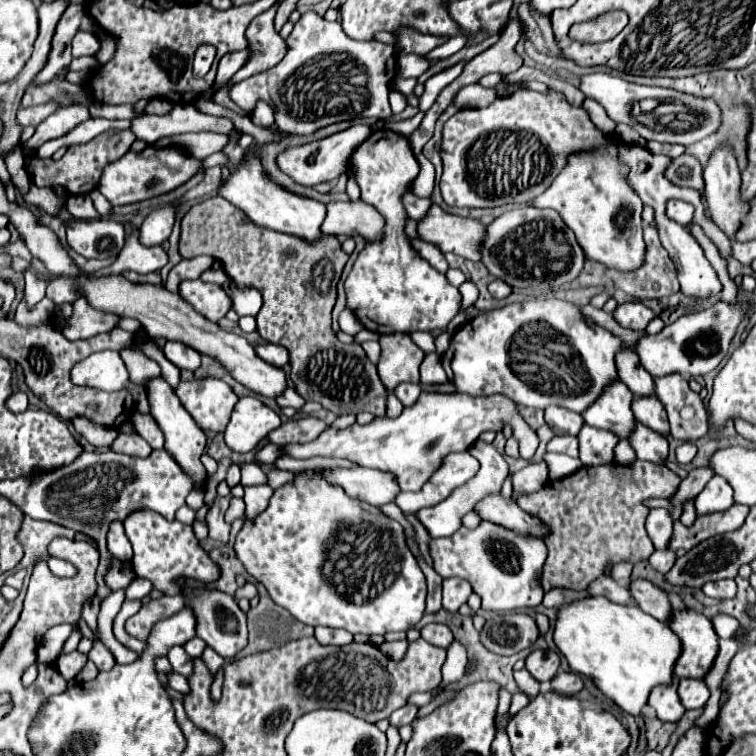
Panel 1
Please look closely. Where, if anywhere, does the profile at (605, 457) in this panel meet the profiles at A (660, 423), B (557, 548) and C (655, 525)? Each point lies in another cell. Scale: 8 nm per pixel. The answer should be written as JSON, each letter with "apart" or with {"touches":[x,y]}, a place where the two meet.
{"A":"apart","B":{"touches":[598,465]},"C":"apart"}

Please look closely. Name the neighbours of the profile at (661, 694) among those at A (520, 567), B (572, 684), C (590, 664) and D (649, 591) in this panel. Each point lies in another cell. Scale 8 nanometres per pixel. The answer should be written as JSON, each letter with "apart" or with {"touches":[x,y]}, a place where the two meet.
{"A":"apart","B":"apart","C":{"touches":[659,685]},"D":"apart"}

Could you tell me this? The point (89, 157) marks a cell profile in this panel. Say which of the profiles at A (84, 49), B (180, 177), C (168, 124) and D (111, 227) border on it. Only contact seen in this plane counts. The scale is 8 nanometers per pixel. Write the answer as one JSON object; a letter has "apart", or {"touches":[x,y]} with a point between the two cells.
{"A":"apart","B":{"touches":[108,164]},"C":{"touches":[132,133]},"D":"apart"}

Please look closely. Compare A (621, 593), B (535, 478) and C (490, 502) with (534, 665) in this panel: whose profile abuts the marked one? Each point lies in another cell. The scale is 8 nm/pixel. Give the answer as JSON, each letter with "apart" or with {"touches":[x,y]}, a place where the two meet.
{"A":"apart","B":"apart","C":"apart"}

